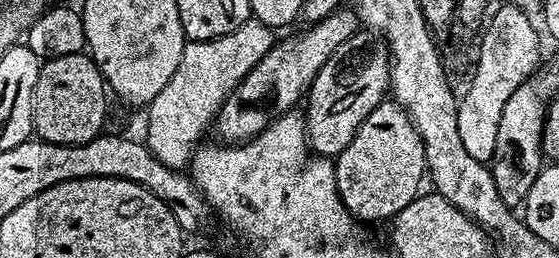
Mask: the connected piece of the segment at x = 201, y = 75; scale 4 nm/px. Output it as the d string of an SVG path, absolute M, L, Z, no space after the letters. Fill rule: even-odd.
M250 17L248 22L235 28L235 32L231 32L227 36L198 42L186 41L183 56L179 59L179 68L175 68L175 76L171 76L167 88L163 88L163 92L159 92L159 96L155 96L155 100L150 102L147 107L149 123L145 126L143 141L154 156L163 164L167 164L167 168L184 171L190 165L193 151L198 149L205 129L209 130L214 125L221 106L224 105L232 91L273 46L275 41L273 34L275 34L274 27L263 24L255 17Z

